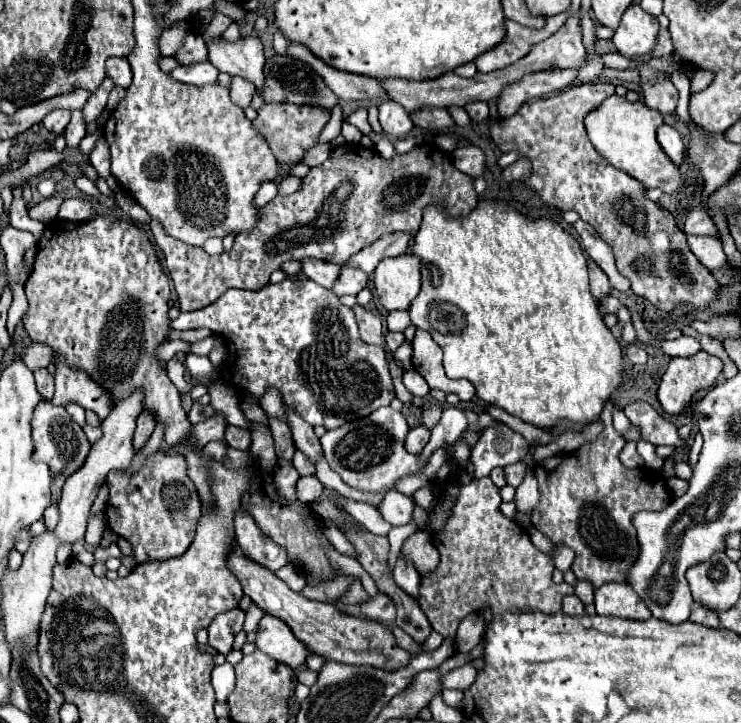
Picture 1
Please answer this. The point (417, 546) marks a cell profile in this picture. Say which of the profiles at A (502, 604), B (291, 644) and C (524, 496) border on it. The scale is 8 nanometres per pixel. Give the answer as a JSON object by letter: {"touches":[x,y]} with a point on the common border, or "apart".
{"A":{"touches":[438,556]},"B":"apart","C":"apart"}

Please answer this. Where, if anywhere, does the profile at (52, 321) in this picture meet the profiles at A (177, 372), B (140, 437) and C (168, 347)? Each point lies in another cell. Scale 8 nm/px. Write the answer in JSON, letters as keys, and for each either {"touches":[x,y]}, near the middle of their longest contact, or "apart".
{"A":{"touches":[171,380]},"B":{"touches":[152,415]},"C":{"touches":[158,354]}}

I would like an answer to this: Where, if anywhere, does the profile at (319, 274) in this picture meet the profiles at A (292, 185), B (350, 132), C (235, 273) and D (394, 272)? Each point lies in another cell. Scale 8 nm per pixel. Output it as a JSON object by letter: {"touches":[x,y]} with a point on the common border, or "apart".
{"A":"apart","B":"apart","C":{"touches":[321,259]},"D":"apart"}

